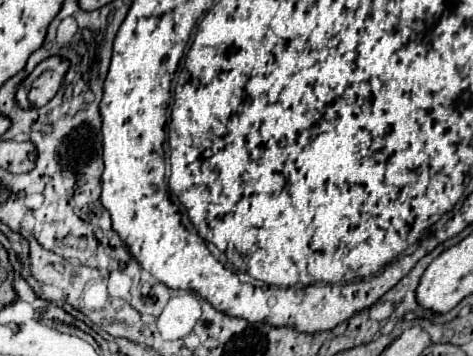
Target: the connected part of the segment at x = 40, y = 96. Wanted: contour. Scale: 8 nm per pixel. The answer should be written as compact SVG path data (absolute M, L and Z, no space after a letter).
M58 55L44 59L18 87L16 101L20 107L42 107L46 105L60 89L62 79L70 67L68 59Z

